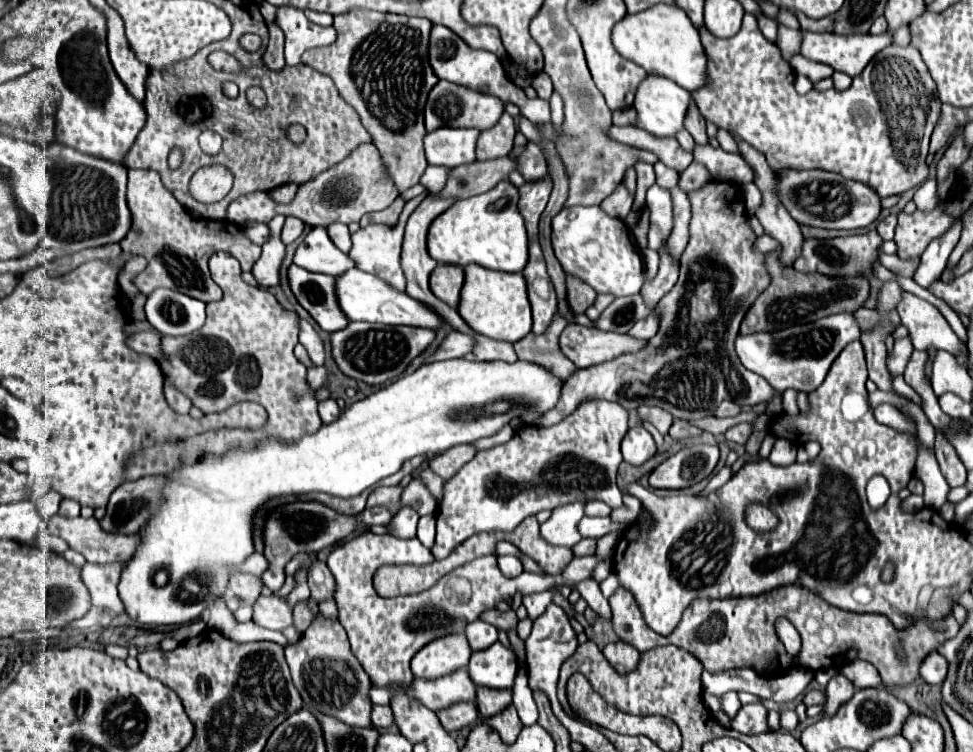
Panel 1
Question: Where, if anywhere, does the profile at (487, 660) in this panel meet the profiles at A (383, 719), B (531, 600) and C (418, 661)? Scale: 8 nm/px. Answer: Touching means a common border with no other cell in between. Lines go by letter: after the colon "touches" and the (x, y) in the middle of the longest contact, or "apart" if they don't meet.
A: apart
B: apart
C: touches (469, 659)

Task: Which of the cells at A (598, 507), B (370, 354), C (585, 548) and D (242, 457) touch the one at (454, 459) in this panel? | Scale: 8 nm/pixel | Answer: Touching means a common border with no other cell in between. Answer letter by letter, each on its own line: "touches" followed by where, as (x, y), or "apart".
A: apart
B: apart
C: apart
D: touches (450, 447)

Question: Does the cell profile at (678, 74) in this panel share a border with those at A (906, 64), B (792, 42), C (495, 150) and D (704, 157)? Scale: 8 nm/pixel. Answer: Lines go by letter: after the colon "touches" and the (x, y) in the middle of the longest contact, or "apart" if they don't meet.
A: touches (706, 63)
B: apart
C: apart
D: apart

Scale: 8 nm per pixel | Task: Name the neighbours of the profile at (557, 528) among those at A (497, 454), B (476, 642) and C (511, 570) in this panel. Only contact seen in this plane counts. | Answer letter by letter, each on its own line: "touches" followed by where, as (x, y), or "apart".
A: touches (569, 503)
B: apart
C: apart

